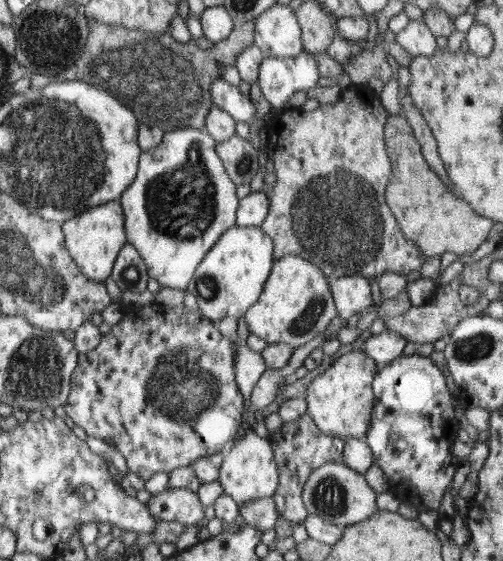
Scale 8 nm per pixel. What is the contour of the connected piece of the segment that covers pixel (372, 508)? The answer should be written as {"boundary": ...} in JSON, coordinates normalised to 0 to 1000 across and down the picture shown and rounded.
{"boundary":[[[646,825],[614,845],[602,870],[600,891],[616,916],[666,936],[698,936],[726,929],[750,911],[746,875],[730,865],[726,850],[686,825]]]}

